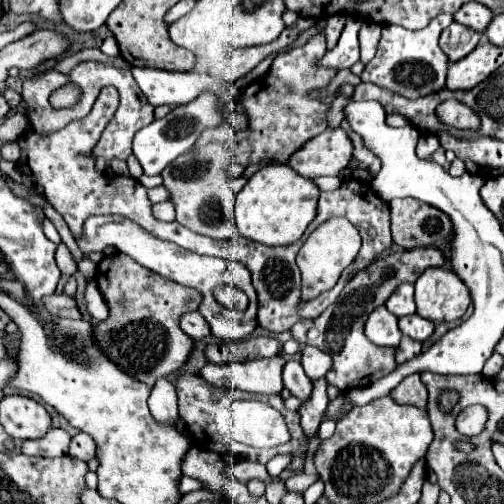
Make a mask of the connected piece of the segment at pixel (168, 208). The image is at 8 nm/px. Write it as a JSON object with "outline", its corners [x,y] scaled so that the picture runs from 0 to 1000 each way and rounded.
{"outline":[[[325,399],[325,403],[313,403],[302,411],[302,427],[317,438],[345,438],[345,411],[337,399]]]}

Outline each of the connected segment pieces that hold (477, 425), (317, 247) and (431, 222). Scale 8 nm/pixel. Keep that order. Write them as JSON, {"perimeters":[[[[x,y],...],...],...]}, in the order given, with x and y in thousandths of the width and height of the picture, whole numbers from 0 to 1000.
{"perimeters":[[[[937,804],[929,812],[921,812],[909,831],[905,831],[905,851],[917,859],[917,863],[948,863],[956,851],[960,851],[960,839],[968,831],[968,819],[960,815],[956,804]]],[[[663,431],[655,438],[643,438],[635,450],[627,450],[599,486],[587,514],[599,538],[599,593],[615,597],[635,581],[659,573],[683,530],[690,530],[702,518],[702,506],[710,498],[714,498],[714,462],[706,458],[706,450],[698,450],[690,435]]],[[[778,395],[774,427],[778,427],[778,474],[798,494],[849,490],[849,486],[861,486],[865,478],[885,478],[889,462],[897,458],[897,442],[877,419],[825,395]]]]}

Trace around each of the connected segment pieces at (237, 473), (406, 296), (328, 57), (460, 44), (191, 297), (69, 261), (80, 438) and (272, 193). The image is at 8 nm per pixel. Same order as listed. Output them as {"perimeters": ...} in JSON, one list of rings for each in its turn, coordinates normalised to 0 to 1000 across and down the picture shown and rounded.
{"perimeters":[[[[480,915],[480,919],[460,923],[460,942],[468,950],[476,950],[476,954],[492,954],[492,950],[528,954],[532,950],[528,927],[524,923],[512,923],[512,919],[500,919],[500,915]]],[[[813,562],[794,565],[778,581],[778,589],[766,597],[766,613],[774,621],[782,621],[786,629],[817,625],[825,617],[825,605],[821,605],[821,565],[813,565]]],[[[690,34],[687,54],[667,85],[663,97],[651,97],[643,113],[627,125],[627,133],[651,137],[694,137],[714,117],[714,89],[710,89],[710,62],[718,42],[706,34]]],[[[897,46],[881,58],[873,73],[873,93],[889,109],[893,121],[913,121],[925,113],[956,77],[956,65],[937,62],[933,54],[921,54],[913,46]]],[[[246,502],[214,506],[194,522],[194,569],[218,609],[218,629],[190,645],[187,665],[230,724],[294,768],[306,768],[310,752],[333,748],[365,724],[381,673],[357,657],[353,633],[361,621],[393,613],[397,577],[329,558]]],[[[119,486],[119,490],[111,494],[111,526],[115,526],[115,534],[119,534],[127,546],[147,546],[147,542],[151,542],[151,522],[147,522],[143,506],[131,498],[127,486]]],[[[155,859],[151,867],[143,867],[139,903],[175,919],[190,903],[190,879],[187,879],[187,871],[179,863],[171,863],[171,859]]],[[[536,327],[504,343],[468,387],[472,462],[520,486],[575,486],[599,470],[627,431],[635,375],[571,327]]]]}

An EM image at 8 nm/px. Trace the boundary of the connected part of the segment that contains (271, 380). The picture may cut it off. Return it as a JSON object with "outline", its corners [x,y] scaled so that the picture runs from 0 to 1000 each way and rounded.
{"outline":[[[512,708],[496,716],[456,716],[448,724],[409,720],[397,744],[425,768],[456,768],[512,784],[556,784],[563,772],[560,728],[567,712],[552,708]]]}

